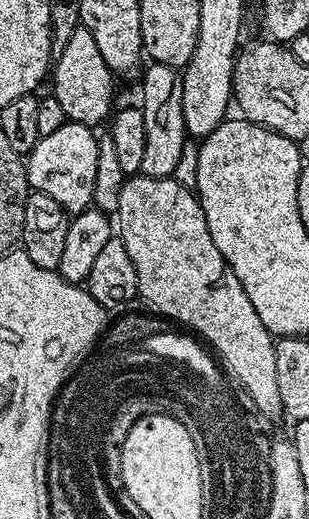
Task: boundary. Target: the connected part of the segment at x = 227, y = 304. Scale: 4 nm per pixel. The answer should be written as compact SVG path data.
M132 175L124 182L122 200L118 207L118 236L123 241L130 260L134 262L134 271L138 275L139 300L144 300L149 310L155 311L169 322L181 321L193 329L193 334L201 333L212 344L211 352L218 358L223 372L232 381L234 379L238 384L244 385L248 392L247 400L252 403L255 412L264 419L279 418L284 408L282 398L278 395L278 374L274 364L276 341L262 319L258 319L254 303L246 299L242 283L238 283L222 251L214 247L214 239L210 239L210 227L206 227L206 215L200 206L199 197L193 190L179 185L172 177Z

